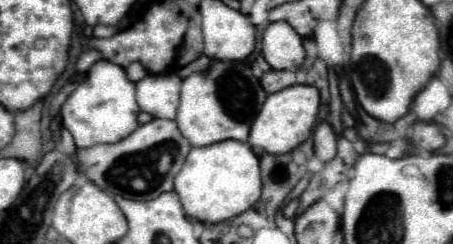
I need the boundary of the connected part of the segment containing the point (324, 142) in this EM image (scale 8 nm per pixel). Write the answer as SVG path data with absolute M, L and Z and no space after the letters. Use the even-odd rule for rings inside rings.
M327 121L319 123L313 139L315 139L315 157L319 161L331 161L331 157L335 157L337 153L337 133L333 131L333 127Z

